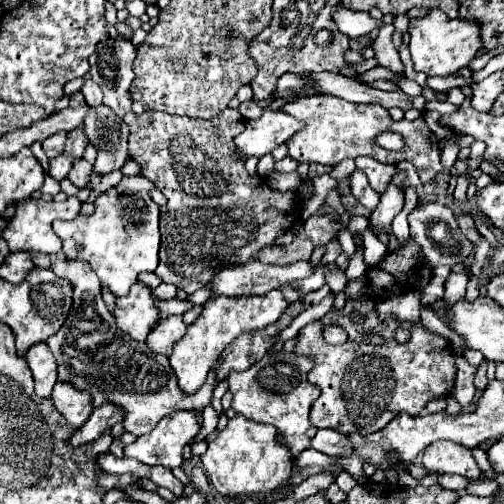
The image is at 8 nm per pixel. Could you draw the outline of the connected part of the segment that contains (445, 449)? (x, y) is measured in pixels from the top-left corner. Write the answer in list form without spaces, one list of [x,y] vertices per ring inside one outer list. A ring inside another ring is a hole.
[[[434,442],[424,450],[422,464],[428,470],[440,470],[448,474],[460,474],[470,482],[480,478],[480,468],[466,446],[454,442]]]

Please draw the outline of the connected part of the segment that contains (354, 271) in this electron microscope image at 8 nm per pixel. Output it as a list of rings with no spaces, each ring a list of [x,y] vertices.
[[[359,246],[356,250],[345,270],[347,278],[360,278],[368,268],[368,265],[364,261],[364,248]]]

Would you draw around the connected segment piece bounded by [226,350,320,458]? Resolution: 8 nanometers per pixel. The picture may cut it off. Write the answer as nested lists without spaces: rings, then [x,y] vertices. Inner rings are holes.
[[[280,350],[266,354],[260,362],[252,364],[244,372],[230,372],[226,378],[228,390],[234,394],[232,410],[244,414],[248,420],[272,424],[284,436],[294,458],[310,448],[310,438],[316,434],[316,428],[308,420],[310,406],[320,396],[318,386],[306,380],[312,366],[314,358]]]

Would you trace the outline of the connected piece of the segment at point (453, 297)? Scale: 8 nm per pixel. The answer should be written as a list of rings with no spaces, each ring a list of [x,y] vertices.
[[[452,272],[446,280],[446,294],[444,294],[444,300],[446,302],[458,302],[464,298],[464,292],[466,292],[466,282],[468,282],[468,274],[460,272]]]

